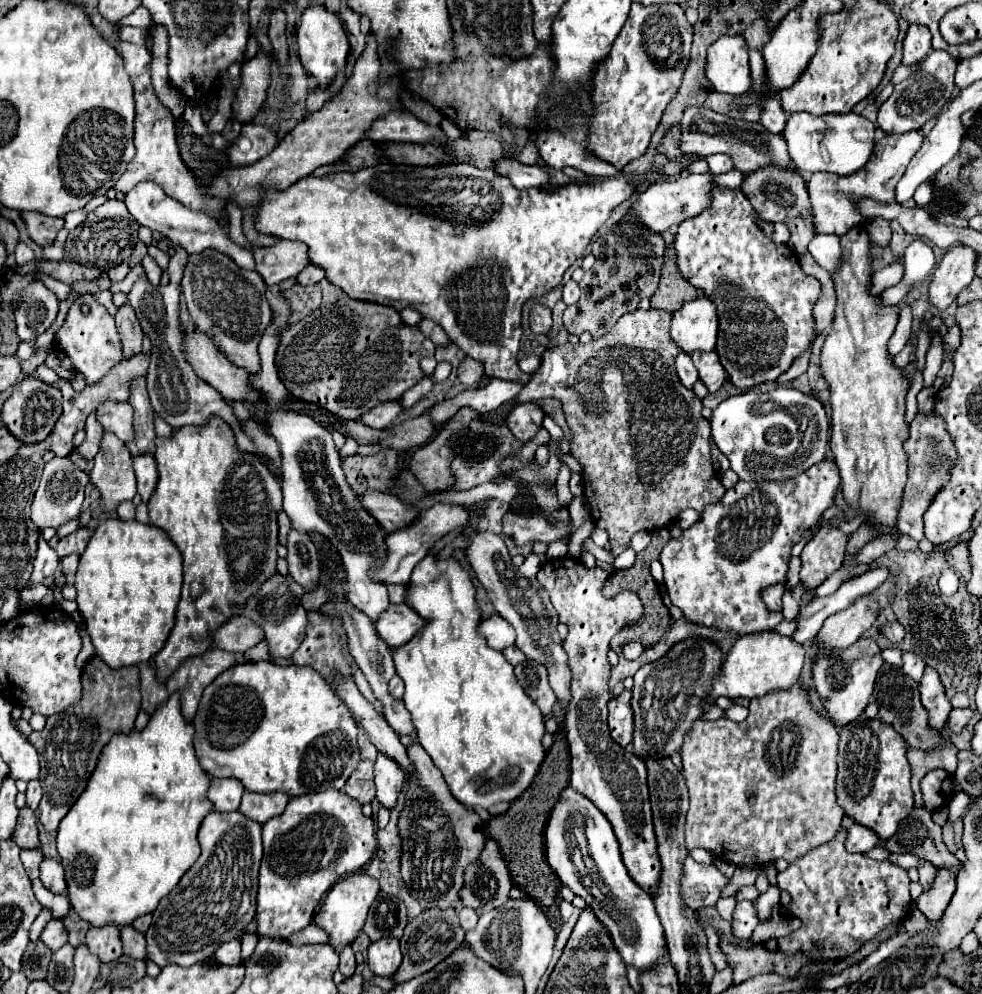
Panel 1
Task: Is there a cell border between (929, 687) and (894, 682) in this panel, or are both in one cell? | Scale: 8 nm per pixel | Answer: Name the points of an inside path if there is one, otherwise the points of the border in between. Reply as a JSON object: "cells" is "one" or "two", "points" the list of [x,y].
{"cells":"two","points":[[919,683],[920,700],[921,703],[924,705],[924,708],[926,708],[927,710],[928,726],[937,731],[937,733],[944,734]]}

